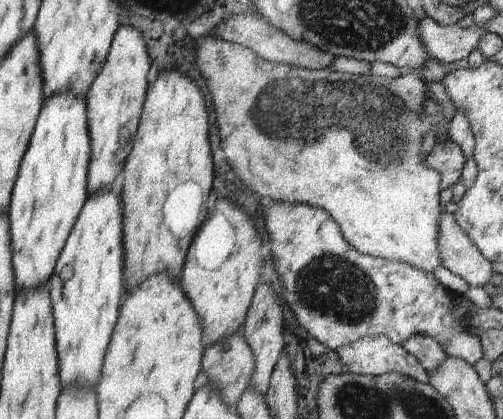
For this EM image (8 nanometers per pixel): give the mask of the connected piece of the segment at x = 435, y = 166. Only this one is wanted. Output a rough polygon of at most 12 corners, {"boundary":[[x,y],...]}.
{"boundary":[[450,140],[436,141],[426,157],[440,173],[440,192],[460,178],[465,159]]}

